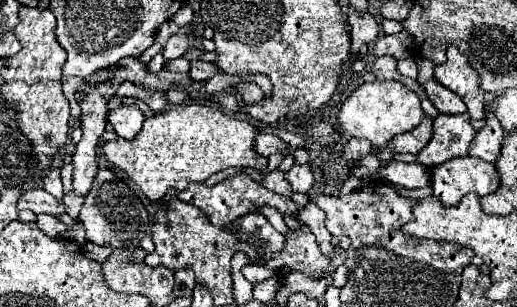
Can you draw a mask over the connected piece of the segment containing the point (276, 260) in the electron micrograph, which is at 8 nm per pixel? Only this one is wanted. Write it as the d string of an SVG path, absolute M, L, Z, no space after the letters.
M307 227L297 229L287 235L287 245L281 253L277 253L271 261L263 261L263 265L271 269L291 267L293 271L303 271L309 277L319 279L319 273L329 265L329 259L321 255L315 237Z

